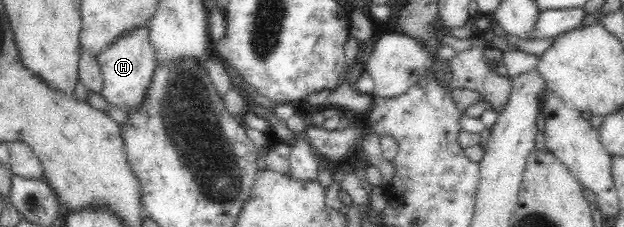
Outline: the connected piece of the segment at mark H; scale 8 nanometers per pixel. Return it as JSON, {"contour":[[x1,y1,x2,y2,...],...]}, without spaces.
{"contour":[[149,25,132,27,124,31,97,56,103,77,103,87,100,93,109,103,120,107,124,112,139,107,154,74,154,68,157,66,154,47,150,43,148,34]]}

